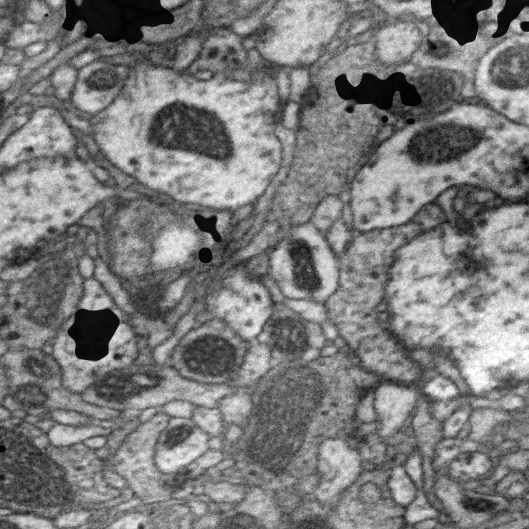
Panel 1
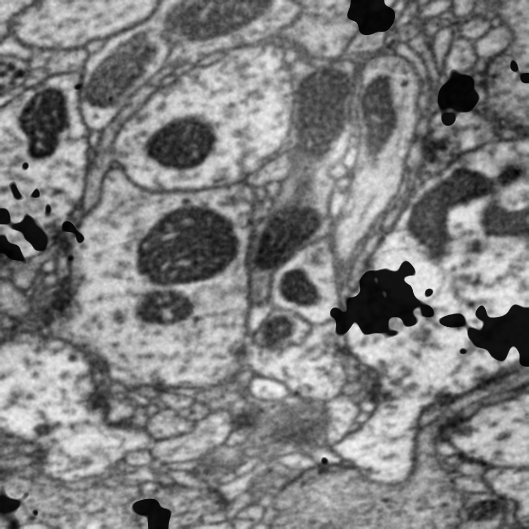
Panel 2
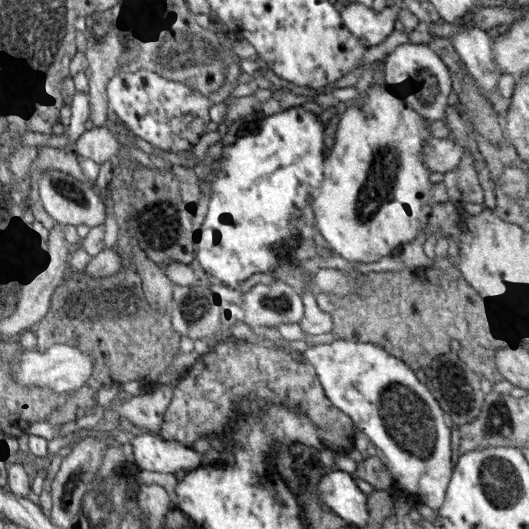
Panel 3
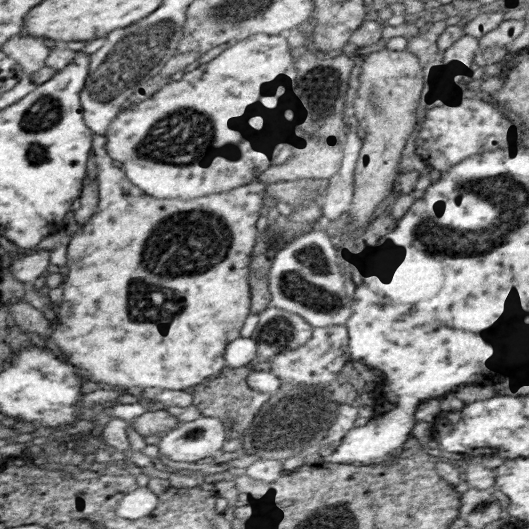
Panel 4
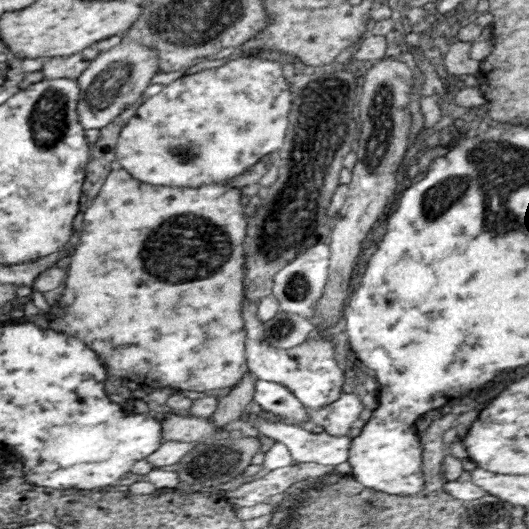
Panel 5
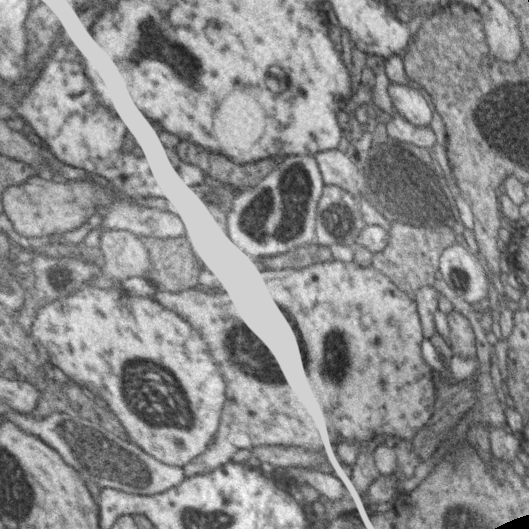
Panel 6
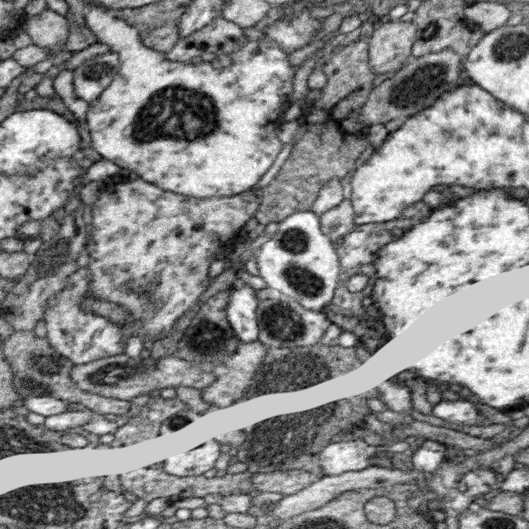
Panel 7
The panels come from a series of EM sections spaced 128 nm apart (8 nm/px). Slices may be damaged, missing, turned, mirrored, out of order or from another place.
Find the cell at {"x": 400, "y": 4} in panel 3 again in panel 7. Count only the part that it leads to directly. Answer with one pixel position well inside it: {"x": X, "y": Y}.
{"x": 17, "y": 146}

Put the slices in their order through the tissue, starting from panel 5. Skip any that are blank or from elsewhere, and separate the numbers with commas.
5, 2, 4, 6, 7, 1, 3

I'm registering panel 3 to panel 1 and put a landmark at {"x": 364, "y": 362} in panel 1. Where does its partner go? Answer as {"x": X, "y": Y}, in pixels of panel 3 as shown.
{"x": 184, "y": 378}

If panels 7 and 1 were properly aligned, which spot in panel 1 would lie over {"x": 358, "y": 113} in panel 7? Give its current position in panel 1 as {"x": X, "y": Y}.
{"x": 360, "y": 117}

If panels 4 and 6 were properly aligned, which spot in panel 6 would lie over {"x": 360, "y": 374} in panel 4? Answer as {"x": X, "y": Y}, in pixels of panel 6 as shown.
{"x": 353, "y": 131}

